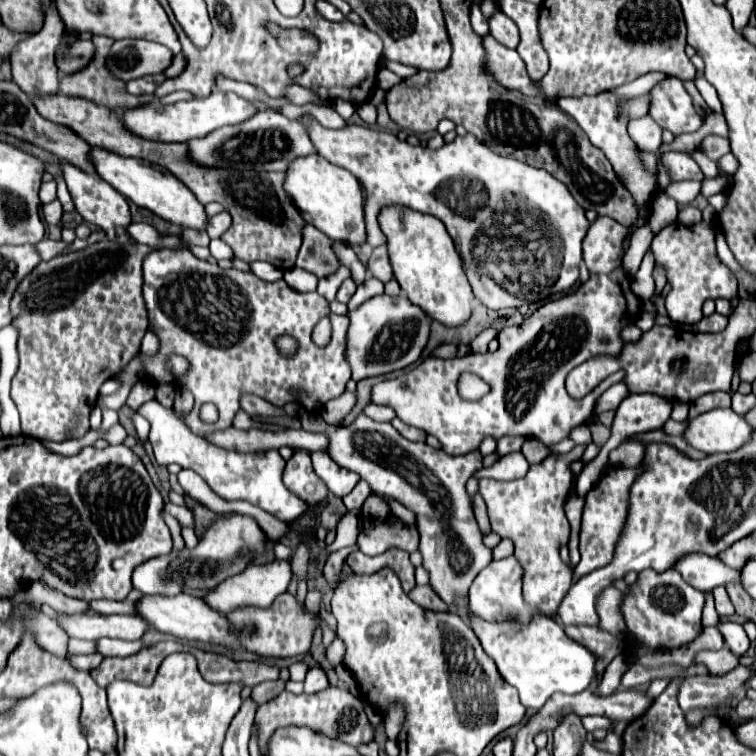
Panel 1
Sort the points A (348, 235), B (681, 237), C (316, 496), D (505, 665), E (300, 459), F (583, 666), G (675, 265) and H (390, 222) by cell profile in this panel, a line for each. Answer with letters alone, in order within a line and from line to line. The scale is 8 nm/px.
A
B G
C E
D F
H

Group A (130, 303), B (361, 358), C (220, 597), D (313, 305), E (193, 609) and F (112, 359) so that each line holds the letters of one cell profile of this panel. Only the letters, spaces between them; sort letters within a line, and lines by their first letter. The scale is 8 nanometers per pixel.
A F
B
C
D
E

